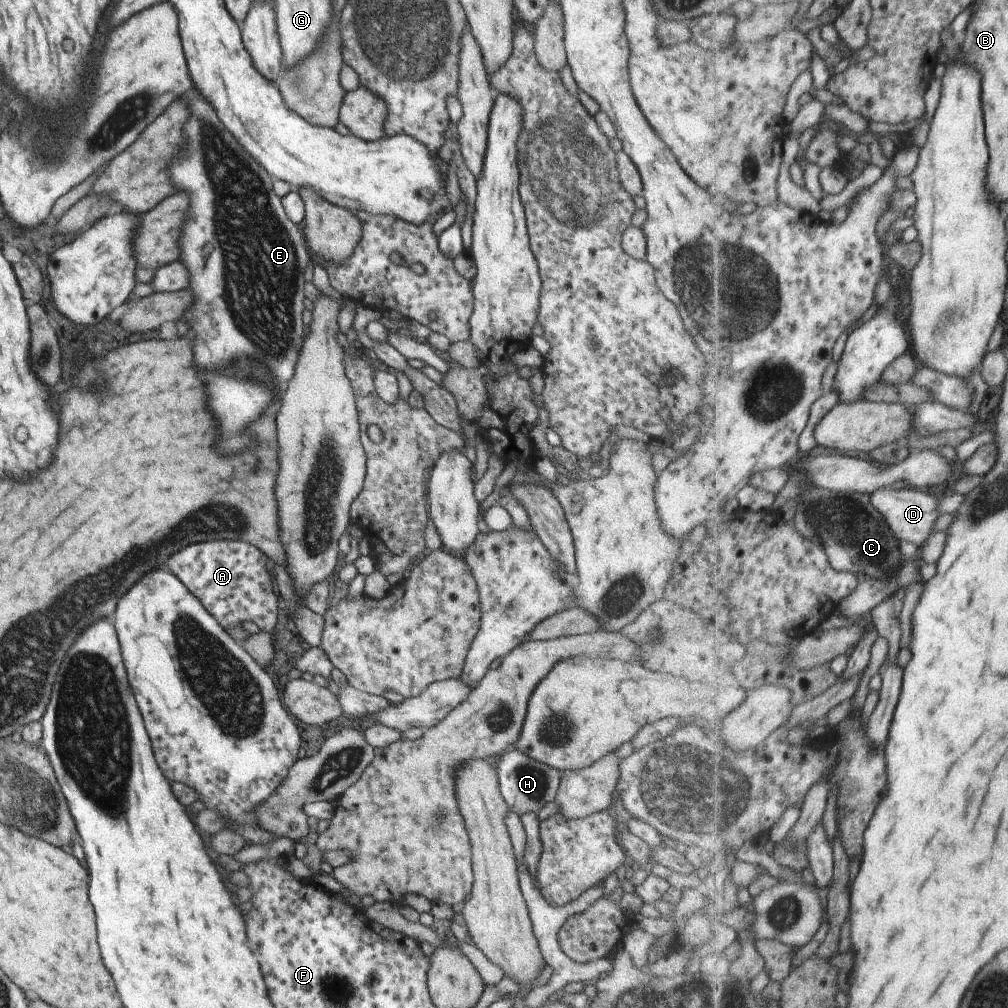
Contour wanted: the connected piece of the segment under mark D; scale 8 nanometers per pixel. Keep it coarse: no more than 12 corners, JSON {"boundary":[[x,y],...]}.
{"boundary":[[879,489],[873,506],[900,540],[923,548],[933,534],[939,493]]}

